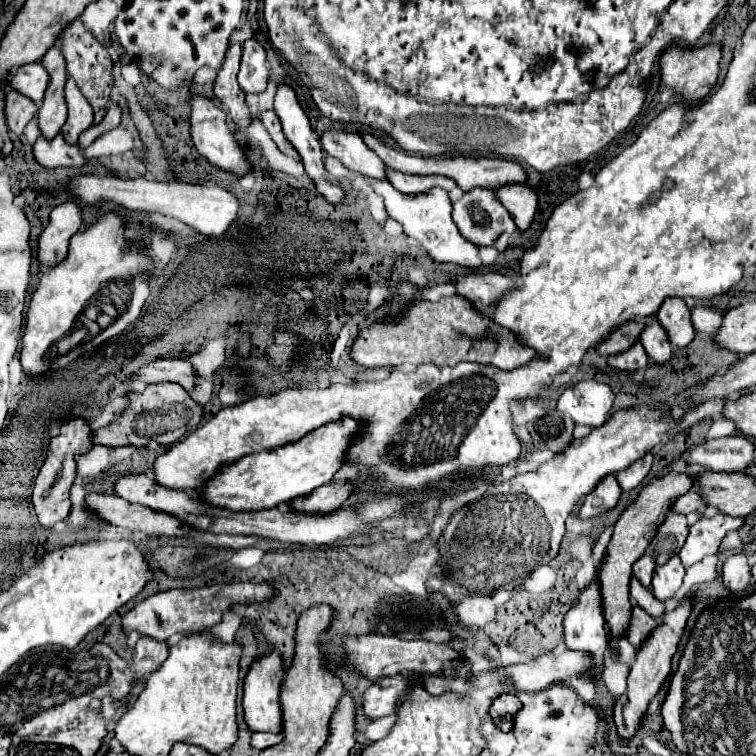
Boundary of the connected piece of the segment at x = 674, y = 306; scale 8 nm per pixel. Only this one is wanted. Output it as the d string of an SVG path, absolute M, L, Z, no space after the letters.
M666 298L662 302L662 312L658 310L658 320L668 332L674 346L684 348L694 338L694 326L690 320L690 310L682 298Z

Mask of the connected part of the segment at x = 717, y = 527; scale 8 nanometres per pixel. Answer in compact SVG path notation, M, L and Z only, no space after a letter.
M718 514L714 518L700 518L696 524L690 526L690 534L686 538L684 548L680 550L682 564L690 568L692 564L700 562L702 558L716 554L720 542L730 530L738 530L746 518L734 518L726 514Z

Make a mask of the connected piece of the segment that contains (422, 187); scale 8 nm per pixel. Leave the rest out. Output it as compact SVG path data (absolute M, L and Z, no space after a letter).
M386 170L386 176L388 176L388 182L404 192L404 194L422 194L422 192L428 192L430 188L444 188L448 192L456 190L458 184L452 182L450 178L442 178L442 176L416 176L416 174L402 174L402 172L396 172L396 170Z

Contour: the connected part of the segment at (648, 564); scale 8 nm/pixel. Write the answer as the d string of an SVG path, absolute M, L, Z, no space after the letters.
M644 554L644 558L640 558L640 560L634 564L634 574L638 576L638 580L640 580L644 586L650 586L654 568L656 568L656 562L652 562L652 556L646 556L646 554Z

